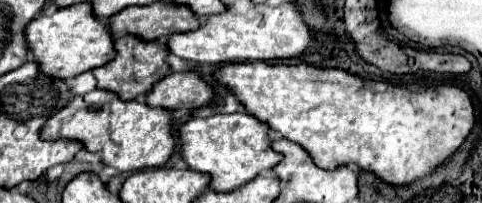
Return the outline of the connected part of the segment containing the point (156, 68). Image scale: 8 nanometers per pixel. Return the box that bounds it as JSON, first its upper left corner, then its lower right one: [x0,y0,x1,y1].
[93,35,171,99]

